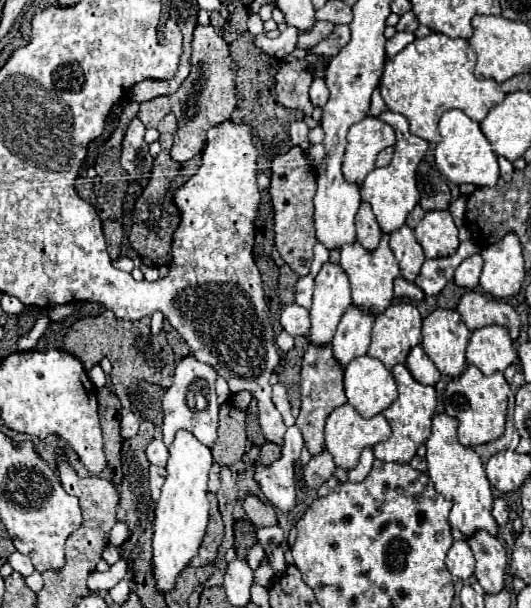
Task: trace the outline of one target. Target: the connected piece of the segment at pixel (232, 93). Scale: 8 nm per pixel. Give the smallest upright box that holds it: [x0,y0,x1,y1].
[140,26,238,162]

